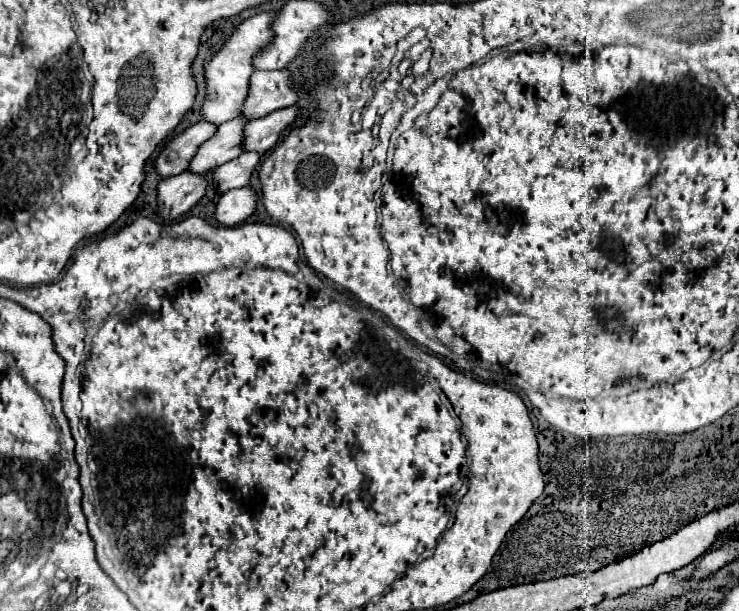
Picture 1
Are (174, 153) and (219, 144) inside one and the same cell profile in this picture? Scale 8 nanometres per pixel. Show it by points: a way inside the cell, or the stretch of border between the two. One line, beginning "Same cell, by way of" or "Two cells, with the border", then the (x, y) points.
Two cells, with the border (188, 170), (192, 159), (196, 156), (197, 150), (209, 138), (212, 138), (213, 134), (216, 134), (219, 126)

